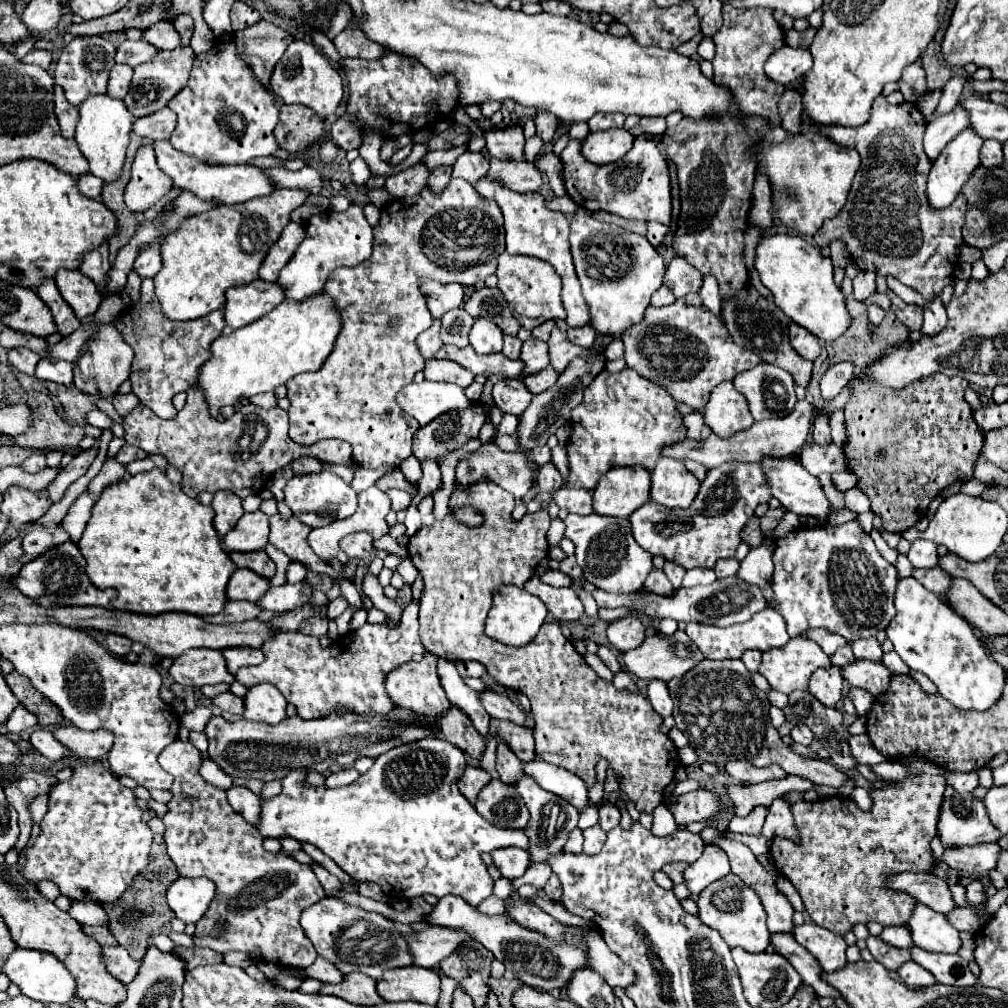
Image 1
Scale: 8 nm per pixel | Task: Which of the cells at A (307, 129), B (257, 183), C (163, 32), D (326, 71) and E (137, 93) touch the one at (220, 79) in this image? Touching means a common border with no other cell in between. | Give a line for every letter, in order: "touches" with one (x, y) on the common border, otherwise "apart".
A: touches (275, 127)
B: touches (202, 160)
C: apart
D: touches (274, 93)
E: touches (186, 82)

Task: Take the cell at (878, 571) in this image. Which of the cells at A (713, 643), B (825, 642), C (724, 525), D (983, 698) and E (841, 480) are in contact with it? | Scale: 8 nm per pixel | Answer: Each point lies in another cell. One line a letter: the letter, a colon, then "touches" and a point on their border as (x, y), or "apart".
A: touches (783, 618)
B: touches (830, 631)
C: apart
D: touches (894, 604)
E: apart

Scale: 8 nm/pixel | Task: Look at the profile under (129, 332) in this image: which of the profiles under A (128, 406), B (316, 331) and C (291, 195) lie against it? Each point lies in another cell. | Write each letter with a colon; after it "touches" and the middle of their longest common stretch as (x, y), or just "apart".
A: touches (137, 397)
B: touches (206, 360)
C: touches (174, 318)

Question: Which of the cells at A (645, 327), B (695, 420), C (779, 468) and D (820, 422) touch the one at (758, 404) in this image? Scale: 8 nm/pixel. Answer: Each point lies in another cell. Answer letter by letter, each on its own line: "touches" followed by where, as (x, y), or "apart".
A: touches (746, 369)
B: apart
C: apart
D: apart

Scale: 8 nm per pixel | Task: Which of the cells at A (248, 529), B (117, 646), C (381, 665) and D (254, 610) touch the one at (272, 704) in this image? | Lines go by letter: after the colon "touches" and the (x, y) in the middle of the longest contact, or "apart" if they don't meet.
A: apart
B: apart
C: touches (275, 686)
D: apart

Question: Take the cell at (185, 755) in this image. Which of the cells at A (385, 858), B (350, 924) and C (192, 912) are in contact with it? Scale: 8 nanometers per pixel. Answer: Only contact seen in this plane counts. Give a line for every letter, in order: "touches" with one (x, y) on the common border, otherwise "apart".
A: touches (259, 832)
B: touches (303, 928)
C: touches (215, 888)

